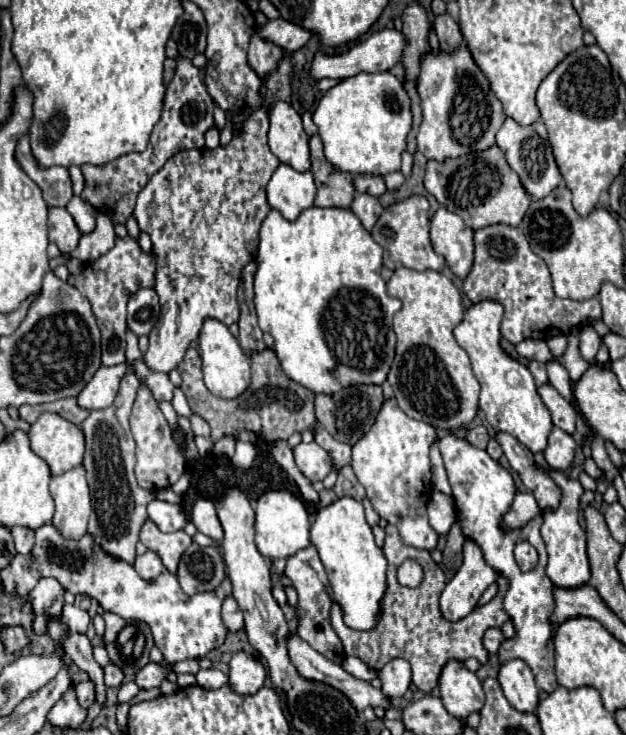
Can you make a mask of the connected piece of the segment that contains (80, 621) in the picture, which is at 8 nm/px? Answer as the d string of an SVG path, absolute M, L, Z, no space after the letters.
M65 604L63 612L61 612L61 622L67 626L67 634L71 634L71 632L85 632L91 618L85 610L81 610L73 604Z

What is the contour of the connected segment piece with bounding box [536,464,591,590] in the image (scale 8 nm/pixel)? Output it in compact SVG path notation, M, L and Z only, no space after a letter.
M541 465L536 467L547 473L559 486L563 492L561 504L557 510L545 510L543 512L543 526L541 526L541 538L545 540L547 546L547 554L549 554L549 562L547 562L547 576L551 578L551 582L557 588L581 588L583 584L589 582L591 578L591 570L589 570L589 560L587 560L587 550L585 550L585 530L579 524L577 512L579 512L579 498L583 494L583 488L577 480L567 478L563 472L559 470L547 470Z

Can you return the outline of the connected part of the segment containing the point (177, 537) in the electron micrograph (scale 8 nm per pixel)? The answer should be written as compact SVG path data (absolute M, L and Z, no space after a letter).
M147 520L141 528L141 542L147 546L147 550L153 550L155 554L159 554L163 566L171 572L177 574L177 564L183 556L183 552L191 546L191 538L185 532L159 532L159 528L155 528L155 524L151 524L151 520Z

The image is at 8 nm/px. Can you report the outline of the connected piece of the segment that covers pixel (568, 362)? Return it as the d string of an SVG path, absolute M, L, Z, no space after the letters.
M576 330L573 334L569 334L567 352L565 352L565 356L559 358L559 362L569 370L569 378L571 378L573 384L593 366L591 362L583 360L583 358L579 356L579 350L577 350L577 336L579 336L579 332L580 330Z

